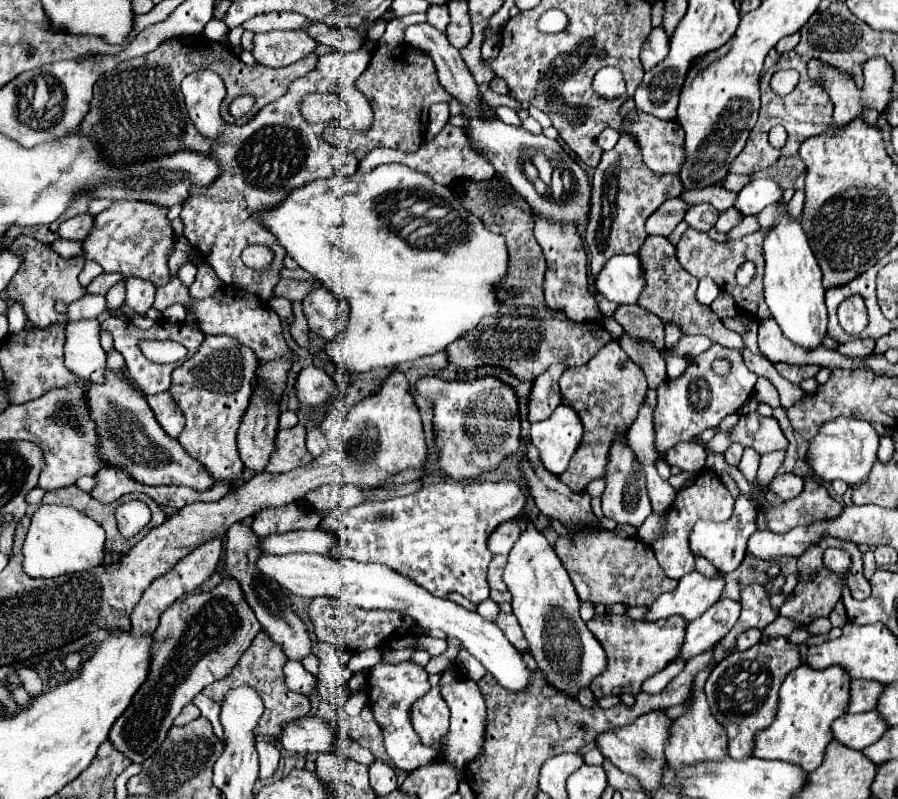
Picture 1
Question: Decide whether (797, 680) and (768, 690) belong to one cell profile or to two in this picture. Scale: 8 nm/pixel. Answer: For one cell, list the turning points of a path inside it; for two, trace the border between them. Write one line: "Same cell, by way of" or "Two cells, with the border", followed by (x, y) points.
Two cells, with the border (763, 730), (773, 724), (777, 717), (780, 698), (779, 690), (785, 678), (787, 678), (789, 672), (798, 668), (804, 661)

